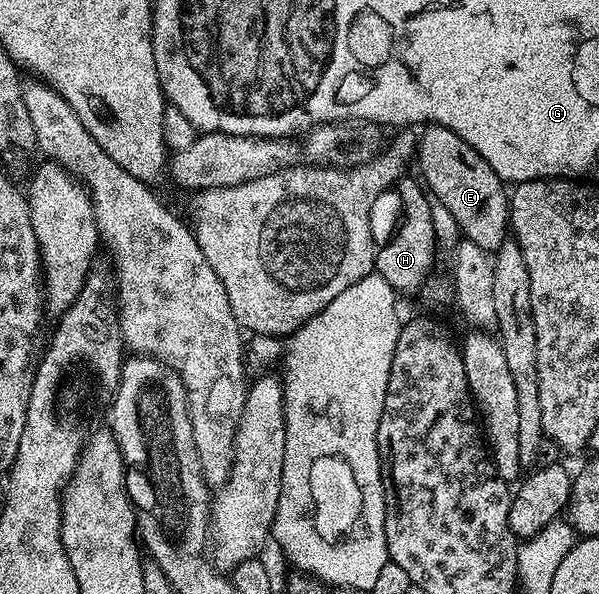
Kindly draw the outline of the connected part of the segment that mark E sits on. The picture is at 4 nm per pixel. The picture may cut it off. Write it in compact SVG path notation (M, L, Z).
M426 126L421 136L415 139L415 167L421 170L420 178L428 192L443 201L444 207L455 217L460 234L466 239L475 241L484 251L495 253L505 243L510 234L509 196L506 184L459 137L459 133L451 133L446 127Z

